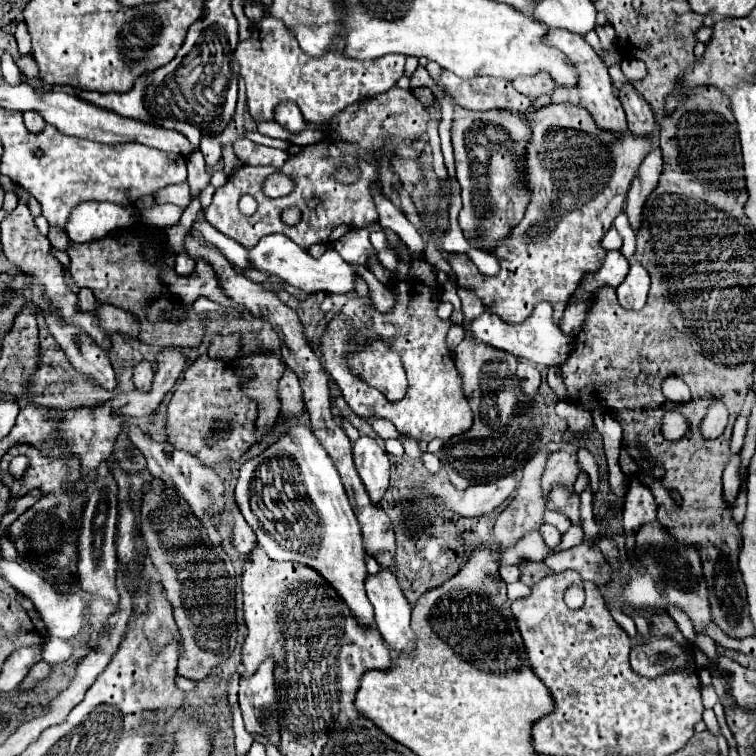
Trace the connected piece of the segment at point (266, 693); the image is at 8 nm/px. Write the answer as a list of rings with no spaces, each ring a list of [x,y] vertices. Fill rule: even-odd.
[[[266,659],[250,679],[240,681],[240,709],[246,731],[260,733],[278,745],[280,725],[276,713],[272,659]]]

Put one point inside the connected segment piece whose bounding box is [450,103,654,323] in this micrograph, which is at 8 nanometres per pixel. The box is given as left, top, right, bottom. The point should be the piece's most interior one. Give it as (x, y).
(579, 174)

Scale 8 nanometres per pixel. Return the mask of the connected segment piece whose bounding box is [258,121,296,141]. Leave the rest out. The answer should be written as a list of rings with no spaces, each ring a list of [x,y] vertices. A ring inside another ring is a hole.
[[[264,121],[264,123],[260,123],[260,125],[258,125],[258,133],[266,135],[266,137],[286,139],[286,141],[294,141],[294,139],[296,139],[290,131],[286,131],[284,127],[280,127],[276,121]]]

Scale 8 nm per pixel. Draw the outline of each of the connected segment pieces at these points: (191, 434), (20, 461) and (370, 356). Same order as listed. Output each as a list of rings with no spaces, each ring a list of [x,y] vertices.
[[[200,355],[186,371],[182,381],[176,385],[168,403],[166,419],[166,443],[172,443],[176,451],[188,451],[200,463],[238,461],[252,443],[258,443],[270,433],[256,433],[256,403],[242,395],[240,375],[234,373],[232,365],[224,361]]]
[[[16,455],[8,465],[8,473],[18,479],[20,479],[20,475],[24,475],[24,469],[28,469],[28,459],[24,455]]]
[[[376,341],[372,347],[352,353],[350,365],[358,377],[382,391],[388,401],[400,401],[404,397],[408,383],[402,361],[396,353],[388,351],[384,343]]]

